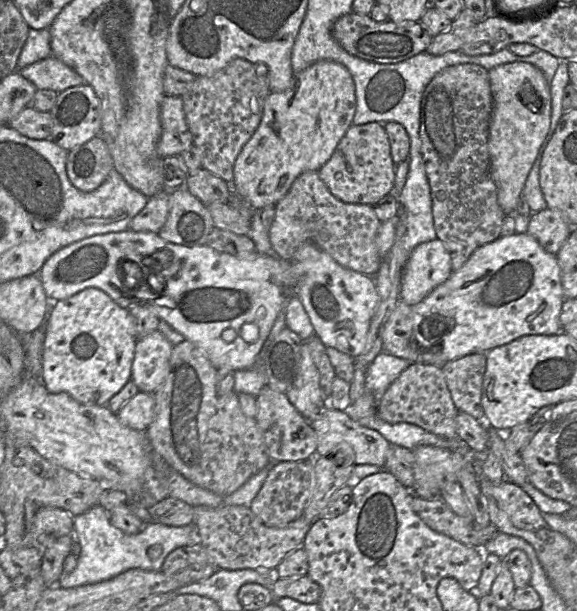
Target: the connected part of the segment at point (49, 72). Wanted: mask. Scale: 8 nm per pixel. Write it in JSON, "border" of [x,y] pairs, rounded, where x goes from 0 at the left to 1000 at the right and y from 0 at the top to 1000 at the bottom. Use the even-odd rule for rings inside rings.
{"border":[[[85,92],[66,101],[52,105],[29,118],[35,118],[35,121],[43,129],[57,136],[64,144],[64,147],[87,146],[87,147],[94,147],[101,154],[120,142],[142,139],[149,136],[140,123],[137,123],[132,116],[128,116],[114,105],[107,103],[94,92]]]}

